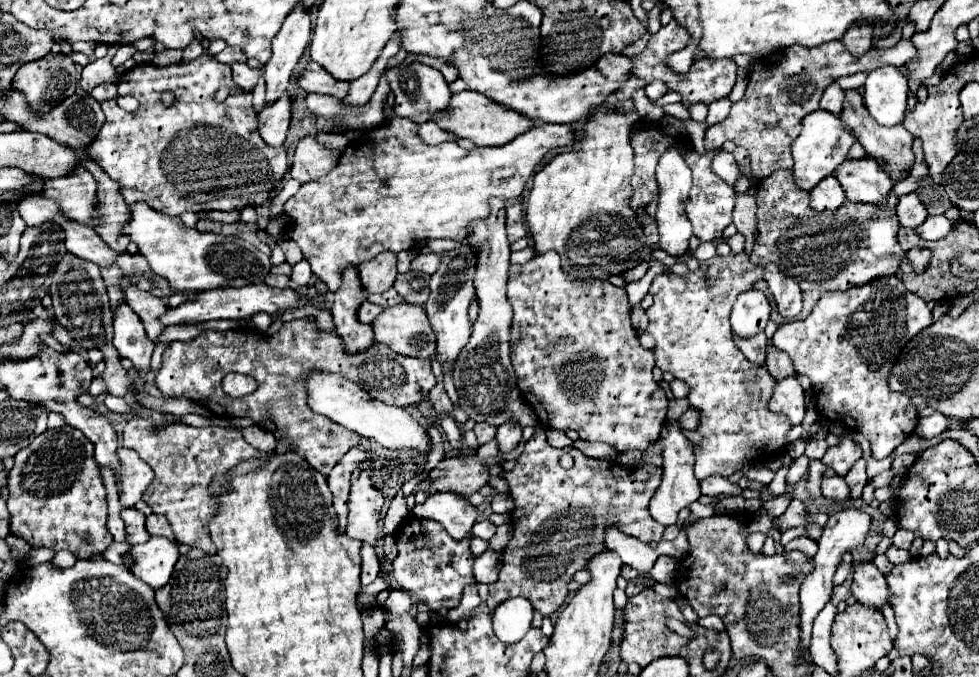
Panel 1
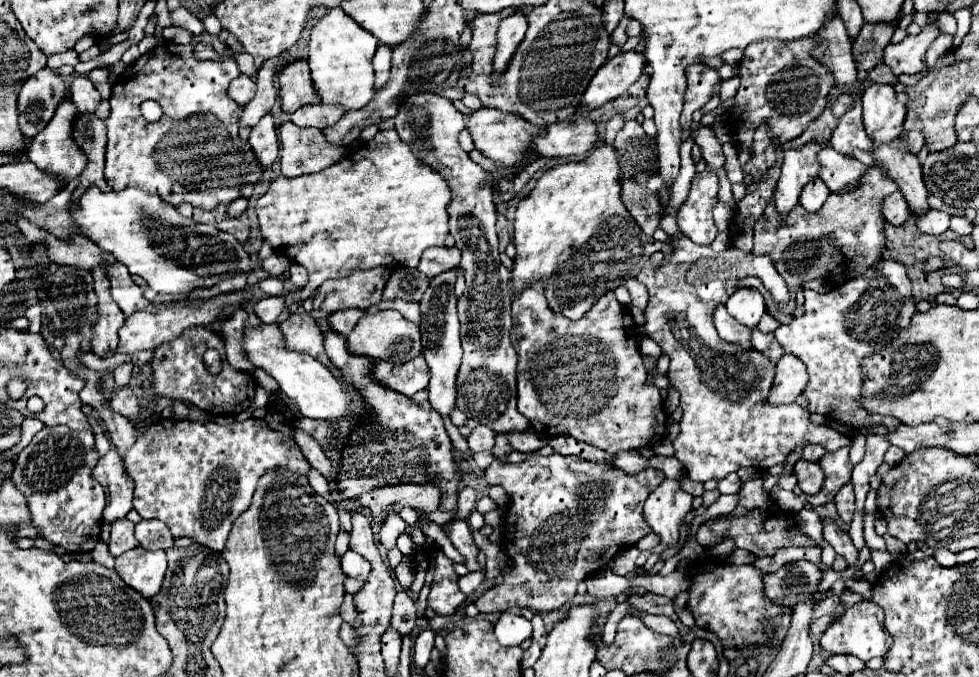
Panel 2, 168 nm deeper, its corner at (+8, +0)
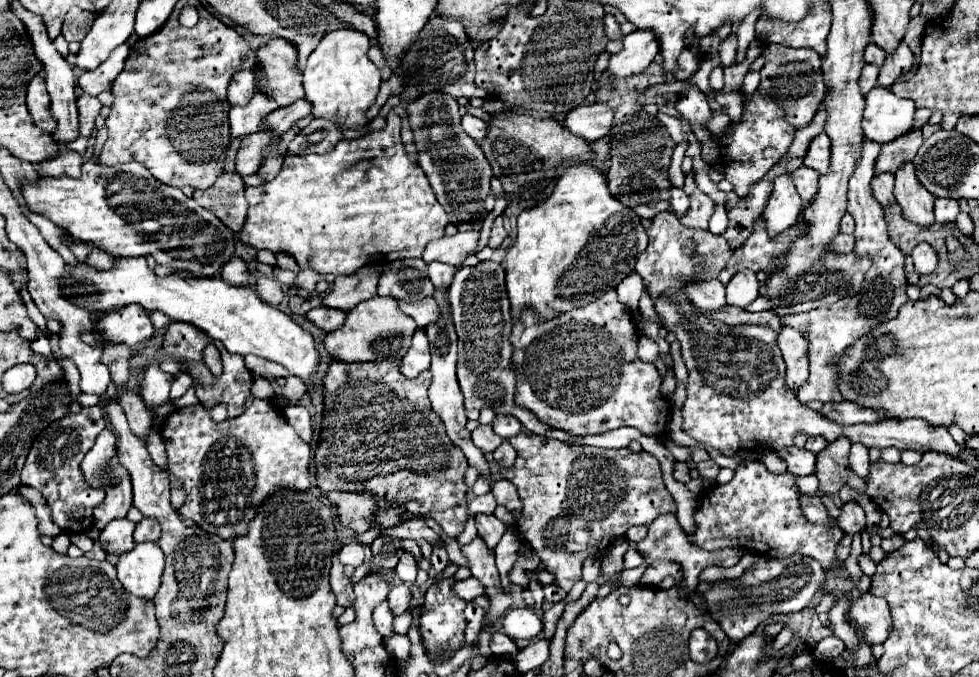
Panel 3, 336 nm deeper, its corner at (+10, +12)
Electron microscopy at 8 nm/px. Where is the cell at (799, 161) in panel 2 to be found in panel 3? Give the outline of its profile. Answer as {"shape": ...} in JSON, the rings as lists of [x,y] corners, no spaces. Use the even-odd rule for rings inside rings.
{"shape":[[[791,172],[777,176],[773,184],[775,184],[775,188],[773,188],[769,204],[763,212],[763,216],[767,220],[769,236],[777,236],[779,232],[793,226],[799,218],[801,208],[803,208],[803,202],[795,190]]]}

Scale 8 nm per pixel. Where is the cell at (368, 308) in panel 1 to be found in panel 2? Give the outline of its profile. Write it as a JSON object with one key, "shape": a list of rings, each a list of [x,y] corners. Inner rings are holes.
{"shape":[[[349,308],[349,310],[343,310],[343,312],[335,312],[335,314],[329,314],[327,316],[327,324],[331,326],[331,330],[335,330],[337,334],[341,336],[347,336],[357,320],[363,316],[363,310],[355,310],[355,308]]]}

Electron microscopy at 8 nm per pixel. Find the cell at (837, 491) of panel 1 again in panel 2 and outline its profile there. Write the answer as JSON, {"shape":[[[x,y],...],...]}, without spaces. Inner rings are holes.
{"shape":[[[799,460],[794,466],[795,476],[799,480],[799,488],[805,494],[817,494],[821,490],[821,484],[825,480],[821,466],[817,462],[807,462],[807,460]]]}

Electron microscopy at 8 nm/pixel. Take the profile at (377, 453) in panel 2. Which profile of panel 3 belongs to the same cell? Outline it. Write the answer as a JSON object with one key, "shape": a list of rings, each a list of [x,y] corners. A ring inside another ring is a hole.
{"shape":[[[333,360],[331,362],[331,366],[329,366],[329,372],[327,372],[327,376],[323,378],[323,384],[325,384],[325,412],[323,412],[323,428],[321,428],[321,438],[319,438],[319,444],[317,444],[317,450],[315,450],[315,466],[317,466],[317,486],[323,490],[323,492],[331,492],[331,490],[347,490],[347,492],[373,492],[377,498],[381,498],[381,504],[383,504],[383,498],[385,498],[385,508],[381,508],[381,516],[377,516],[377,520],[373,522],[373,524],[377,524],[377,526],[381,526],[381,528],[389,528],[389,526],[395,526],[395,524],[399,524],[401,522],[401,516],[399,514],[403,514],[403,512],[411,512],[411,514],[429,514],[433,520],[437,520],[437,524],[443,528],[443,532],[449,536],[449,538],[457,538],[461,532],[463,532],[463,526],[465,526],[465,520],[467,520],[467,502],[465,502],[465,496],[467,496],[467,486],[465,486],[465,482],[463,482],[463,478],[465,478],[465,470],[467,470],[467,460],[465,460],[465,456],[463,456],[463,452],[455,446],[455,444],[451,444],[451,440],[449,440],[449,436],[447,436],[447,432],[445,432],[445,426],[443,426],[443,420],[439,420],[439,416],[433,412],[433,408],[431,408],[431,404],[429,404],[429,398],[427,398],[427,388],[429,388],[429,384],[431,384],[431,372],[429,370],[425,370],[425,372],[421,372],[421,376],[417,376],[415,380],[409,380],[409,378],[405,378],[405,376],[401,376],[401,372],[399,372],[399,368],[397,368],[397,360],[393,362],[389,362],[389,360],[381,360],[381,362],[341,362],[341,360]]]}

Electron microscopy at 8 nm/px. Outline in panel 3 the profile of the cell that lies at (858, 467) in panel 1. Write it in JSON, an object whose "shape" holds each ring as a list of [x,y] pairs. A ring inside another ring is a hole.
{"shape":[[[845,502],[841,506],[841,516],[837,518],[837,526],[845,534],[857,534],[865,530],[865,512],[857,502]]]}

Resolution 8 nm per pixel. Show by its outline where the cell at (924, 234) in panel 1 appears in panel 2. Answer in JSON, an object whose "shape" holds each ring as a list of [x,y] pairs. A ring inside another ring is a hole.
{"shape":[[[929,210],[925,216],[917,216],[917,228],[925,234],[939,236],[949,230],[949,220],[951,220],[949,214],[941,210]]]}

